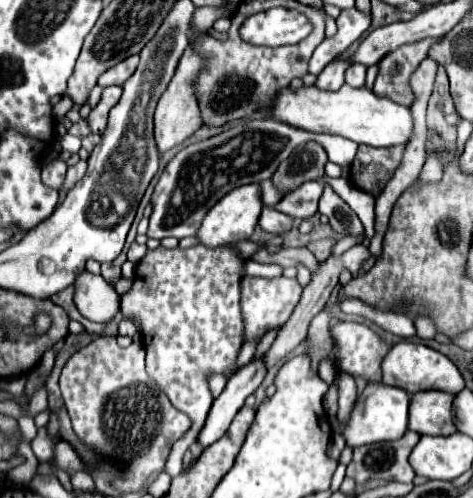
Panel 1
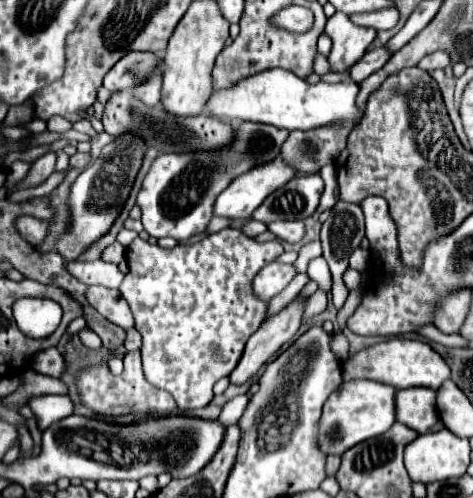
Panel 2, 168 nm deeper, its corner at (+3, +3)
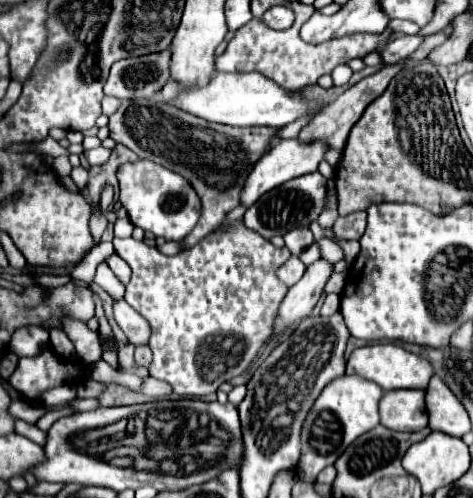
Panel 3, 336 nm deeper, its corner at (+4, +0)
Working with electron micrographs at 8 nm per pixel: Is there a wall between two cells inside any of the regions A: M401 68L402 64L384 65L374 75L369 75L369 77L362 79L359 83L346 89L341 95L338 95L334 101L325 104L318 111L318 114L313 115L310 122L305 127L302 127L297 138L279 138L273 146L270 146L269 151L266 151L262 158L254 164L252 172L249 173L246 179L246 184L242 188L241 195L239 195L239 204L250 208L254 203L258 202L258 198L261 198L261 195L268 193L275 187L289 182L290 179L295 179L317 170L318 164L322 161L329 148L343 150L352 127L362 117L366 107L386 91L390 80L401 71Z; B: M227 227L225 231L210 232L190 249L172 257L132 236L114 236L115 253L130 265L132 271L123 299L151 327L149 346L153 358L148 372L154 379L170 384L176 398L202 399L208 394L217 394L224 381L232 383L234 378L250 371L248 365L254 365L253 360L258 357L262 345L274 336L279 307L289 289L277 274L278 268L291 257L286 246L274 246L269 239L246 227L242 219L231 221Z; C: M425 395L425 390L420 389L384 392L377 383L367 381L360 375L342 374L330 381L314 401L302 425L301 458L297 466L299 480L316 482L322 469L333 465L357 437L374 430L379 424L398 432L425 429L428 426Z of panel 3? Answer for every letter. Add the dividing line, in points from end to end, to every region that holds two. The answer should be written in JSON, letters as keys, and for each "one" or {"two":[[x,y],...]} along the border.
{"A":{"two":[[296,138],[302,141],[322,140],[329,147]]},"B":"one","C":{"two":[[385,392],[377,405],[380,423]]}}

